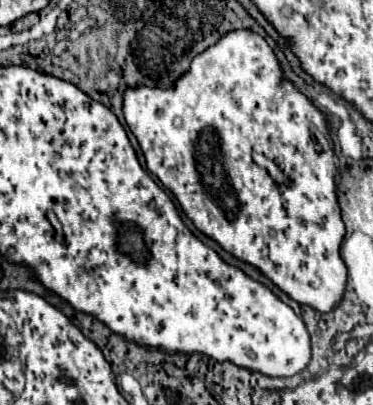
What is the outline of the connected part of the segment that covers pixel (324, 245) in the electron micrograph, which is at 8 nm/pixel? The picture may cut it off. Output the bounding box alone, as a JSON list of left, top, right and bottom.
[123,29,347,313]

